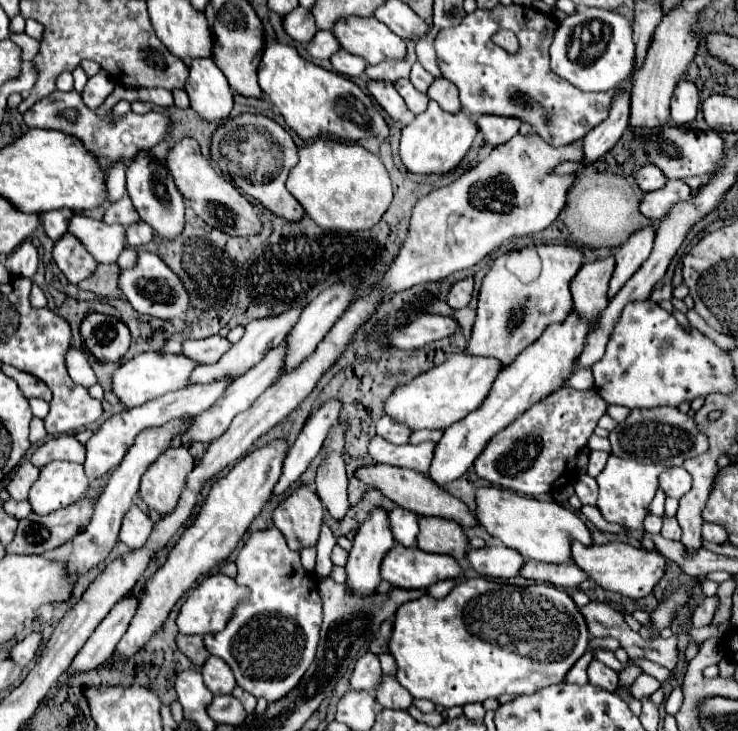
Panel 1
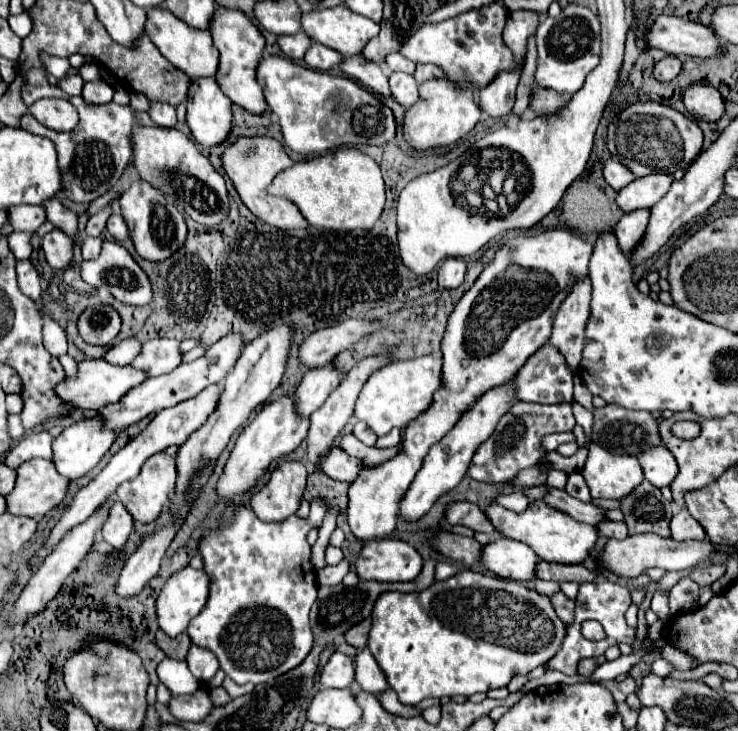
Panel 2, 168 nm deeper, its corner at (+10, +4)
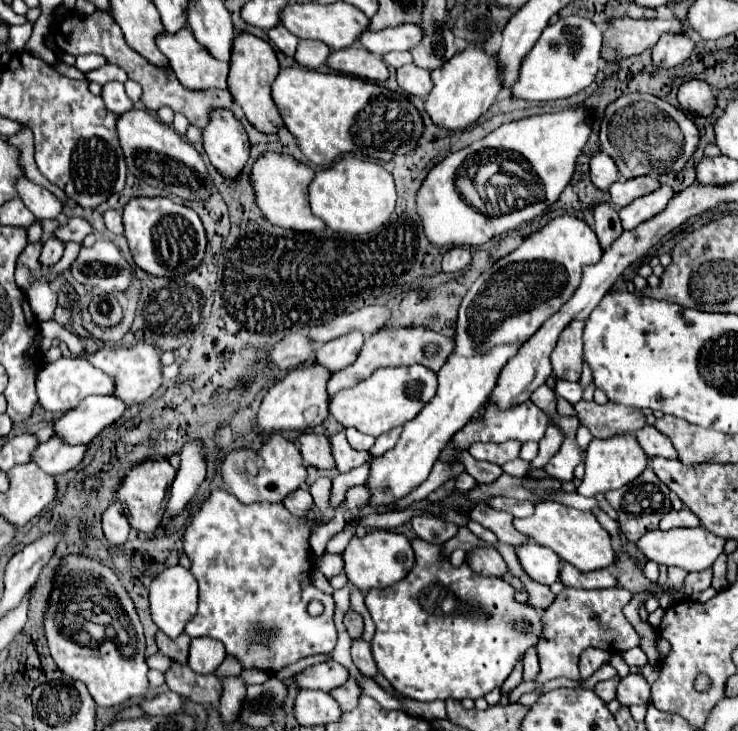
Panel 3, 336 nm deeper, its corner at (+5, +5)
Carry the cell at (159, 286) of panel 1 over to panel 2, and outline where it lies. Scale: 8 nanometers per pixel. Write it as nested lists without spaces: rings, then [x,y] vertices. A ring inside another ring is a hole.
[[[104,241],[102,251],[96,259],[82,261],[80,275],[88,285],[92,285],[96,289],[106,285],[108,291],[122,303],[128,303],[128,305],[150,305],[152,303],[152,287],[150,287],[146,273],[136,265],[136,261],[130,257],[130,253],[116,241]]]

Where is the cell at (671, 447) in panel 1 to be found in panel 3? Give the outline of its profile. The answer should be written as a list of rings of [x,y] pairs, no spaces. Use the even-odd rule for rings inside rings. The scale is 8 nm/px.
[[[577,402],[575,410],[579,422],[591,430],[595,438],[613,438],[619,434],[635,434],[645,426],[645,416],[637,408],[607,402],[603,406],[595,402]]]

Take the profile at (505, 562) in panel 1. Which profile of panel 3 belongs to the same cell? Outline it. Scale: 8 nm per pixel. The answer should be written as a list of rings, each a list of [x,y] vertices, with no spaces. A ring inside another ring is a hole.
[[[525,542],[525,544],[515,546],[515,552],[517,552],[523,572],[531,580],[535,580],[539,584],[547,584],[547,586],[551,586],[555,580],[559,580],[561,558],[553,550],[533,544],[533,542]]]

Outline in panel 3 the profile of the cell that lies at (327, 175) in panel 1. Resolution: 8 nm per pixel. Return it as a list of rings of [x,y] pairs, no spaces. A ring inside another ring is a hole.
[[[351,154],[337,160],[333,166],[315,172],[309,184],[309,204],[317,218],[321,218],[329,230],[347,234],[367,234],[377,230],[395,208],[395,184],[393,176],[379,164],[359,160]]]

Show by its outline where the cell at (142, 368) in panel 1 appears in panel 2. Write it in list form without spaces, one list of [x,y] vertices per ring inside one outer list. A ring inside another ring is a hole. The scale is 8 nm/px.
[[[82,359],[76,365],[78,365],[78,373],[72,377],[66,375],[64,381],[56,385],[56,395],[60,395],[64,403],[70,403],[78,409],[100,409],[102,405],[116,403],[128,389],[140,385],[146,379],[146,373],[140,373],[128,365],[126,367],[110,365],[102,359]]]

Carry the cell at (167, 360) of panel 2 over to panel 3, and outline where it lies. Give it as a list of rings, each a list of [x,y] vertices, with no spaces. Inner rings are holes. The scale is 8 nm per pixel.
[[[139,342],[133,348],[123,348],[123,350],[107,350],[101,348],[95,354],[87,354],[87,358],[101,370],[105,370],[105,374],[113,376],[113,380],[117,380],[117,390],[115,396],[121,396],[125,402],[145,402],[147,398],[151,398],[159,386],[163,384],[163,362],[161,362],[161,348],[155,344],[147,344],[147,342]]]

